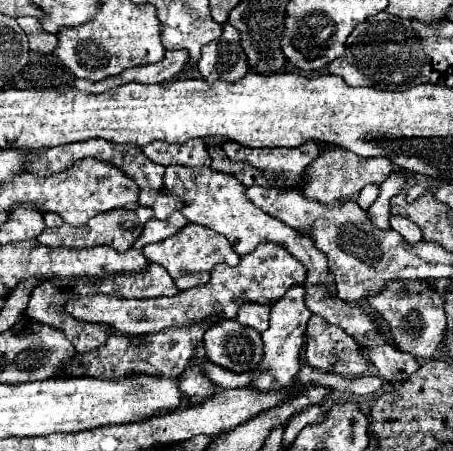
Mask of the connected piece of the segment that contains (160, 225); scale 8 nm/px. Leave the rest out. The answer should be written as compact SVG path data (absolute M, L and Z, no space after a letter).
M174 212L168 220L152 218L152 220L144 226L144 230L142 230L140 238L136 240L134 248L142 250L146 244L160 242L160 240L164 240L164 238L176 234L176 232L178 232L180 228L184 228L184 226L186 226L186 216L182 216L182 212Z

